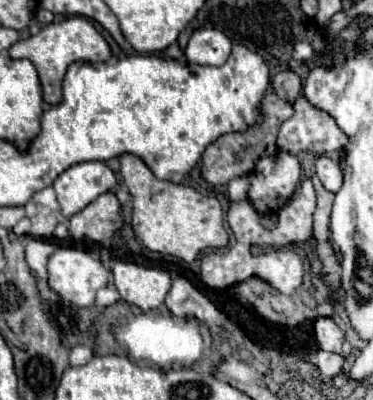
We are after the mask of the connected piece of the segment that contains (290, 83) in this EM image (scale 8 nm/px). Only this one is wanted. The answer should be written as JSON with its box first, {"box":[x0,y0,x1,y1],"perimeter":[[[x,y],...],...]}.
{"box":[271,70,301,104],"perimeter":[[[283,70],[279,72],[273,80],[271,86],[275,90],[275,94],[283,100],[287,100],[289,104],[293,104],[299,96],[301,96],[301,78],[293,72],[293,70]]]}

